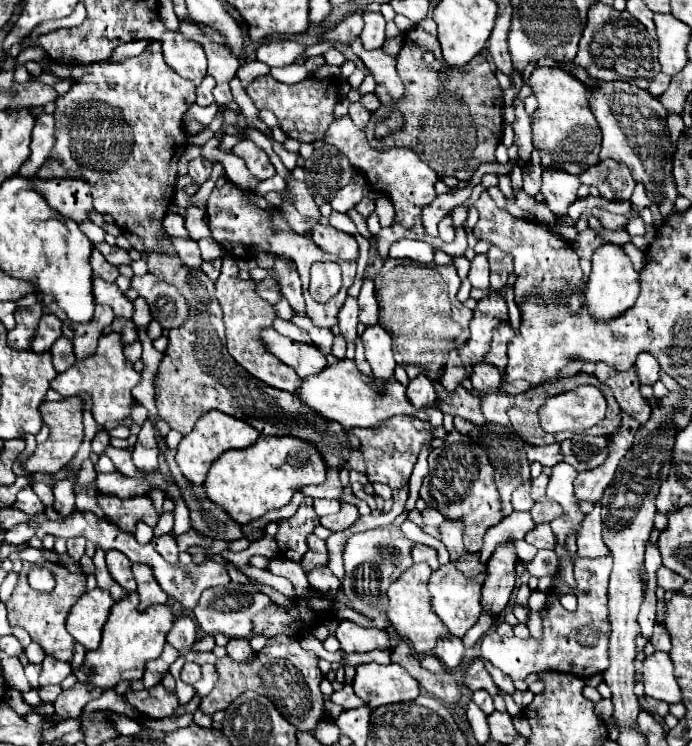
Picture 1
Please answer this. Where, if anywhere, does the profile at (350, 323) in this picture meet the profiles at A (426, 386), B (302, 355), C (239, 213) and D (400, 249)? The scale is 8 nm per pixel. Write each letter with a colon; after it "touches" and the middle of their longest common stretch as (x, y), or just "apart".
A: apart
B: apart
C: touches (339, 308)
D: apart

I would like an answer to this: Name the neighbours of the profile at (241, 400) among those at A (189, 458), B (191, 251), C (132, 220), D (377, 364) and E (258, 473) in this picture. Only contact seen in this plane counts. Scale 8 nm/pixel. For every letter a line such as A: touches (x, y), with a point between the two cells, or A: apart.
A: touches (228, 416)
B: touches (185, 264)
C: touches (162, 251)
D: apart
E: touches (301, 439)

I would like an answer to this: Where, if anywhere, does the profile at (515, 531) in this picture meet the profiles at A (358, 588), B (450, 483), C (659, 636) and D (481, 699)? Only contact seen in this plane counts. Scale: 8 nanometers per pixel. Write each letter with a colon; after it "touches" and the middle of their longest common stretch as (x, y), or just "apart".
A: apart
B: touches (486, 532)
C: apart
D: apart

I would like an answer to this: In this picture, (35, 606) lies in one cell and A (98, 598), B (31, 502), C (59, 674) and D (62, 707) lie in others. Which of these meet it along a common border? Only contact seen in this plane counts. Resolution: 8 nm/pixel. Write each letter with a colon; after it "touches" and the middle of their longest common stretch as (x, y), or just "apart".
A: touches (68, 615)
B: apart
C: touches (57, 659)
D: apart

